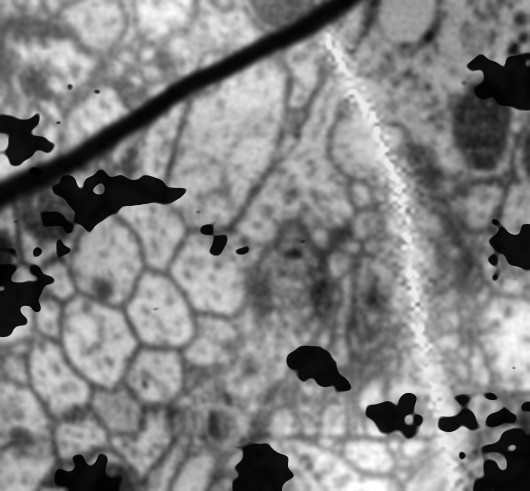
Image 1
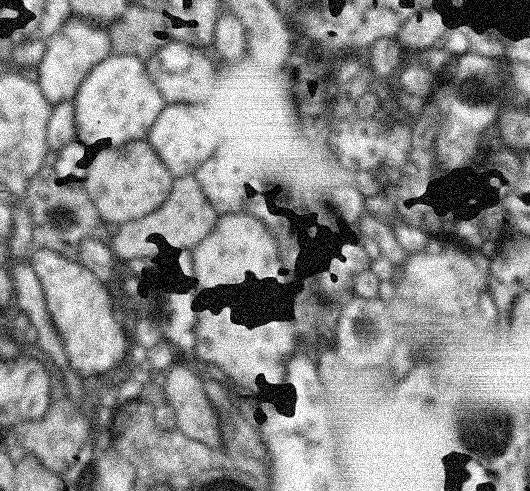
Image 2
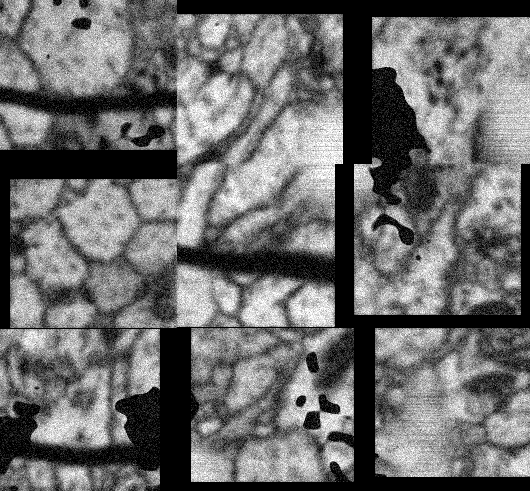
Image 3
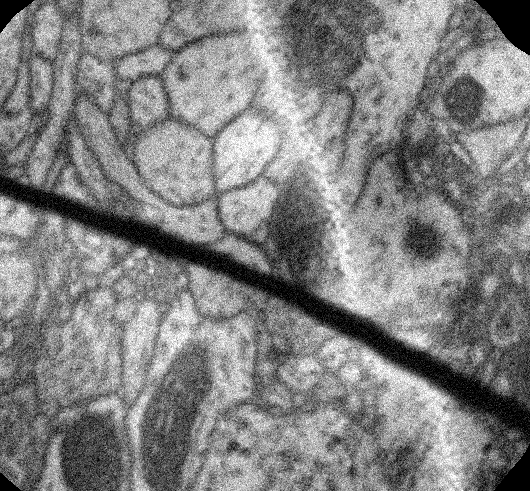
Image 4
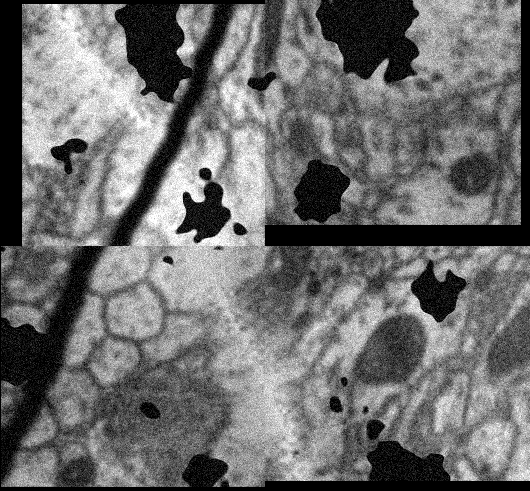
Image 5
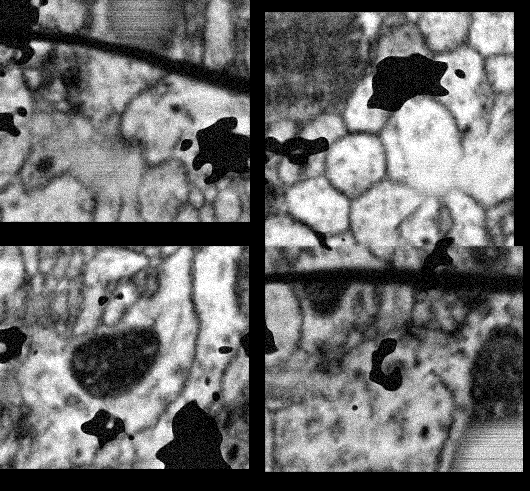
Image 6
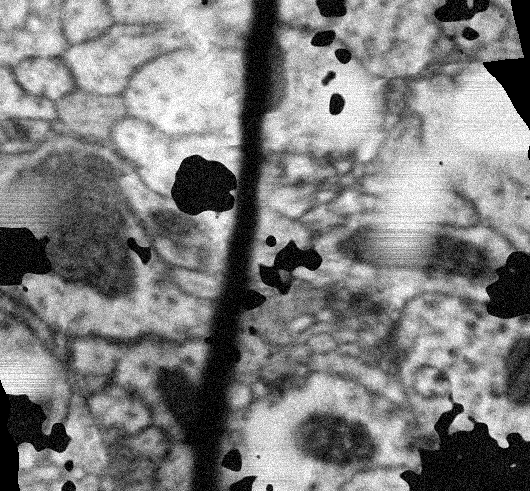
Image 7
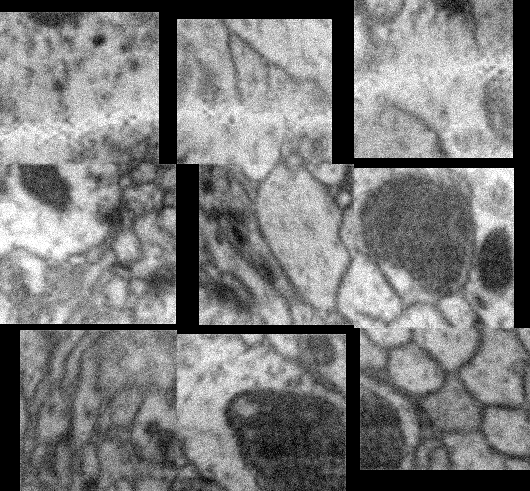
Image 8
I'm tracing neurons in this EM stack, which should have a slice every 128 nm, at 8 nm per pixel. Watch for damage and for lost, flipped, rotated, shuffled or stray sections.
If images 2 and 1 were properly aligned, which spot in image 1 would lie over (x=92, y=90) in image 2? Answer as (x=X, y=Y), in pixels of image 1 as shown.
(x=73, y=346)

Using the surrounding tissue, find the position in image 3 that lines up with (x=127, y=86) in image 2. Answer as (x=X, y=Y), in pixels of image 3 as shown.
(x=108, y=237)

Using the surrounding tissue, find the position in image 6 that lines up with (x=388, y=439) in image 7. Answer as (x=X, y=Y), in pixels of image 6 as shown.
(x=328, y=337)

